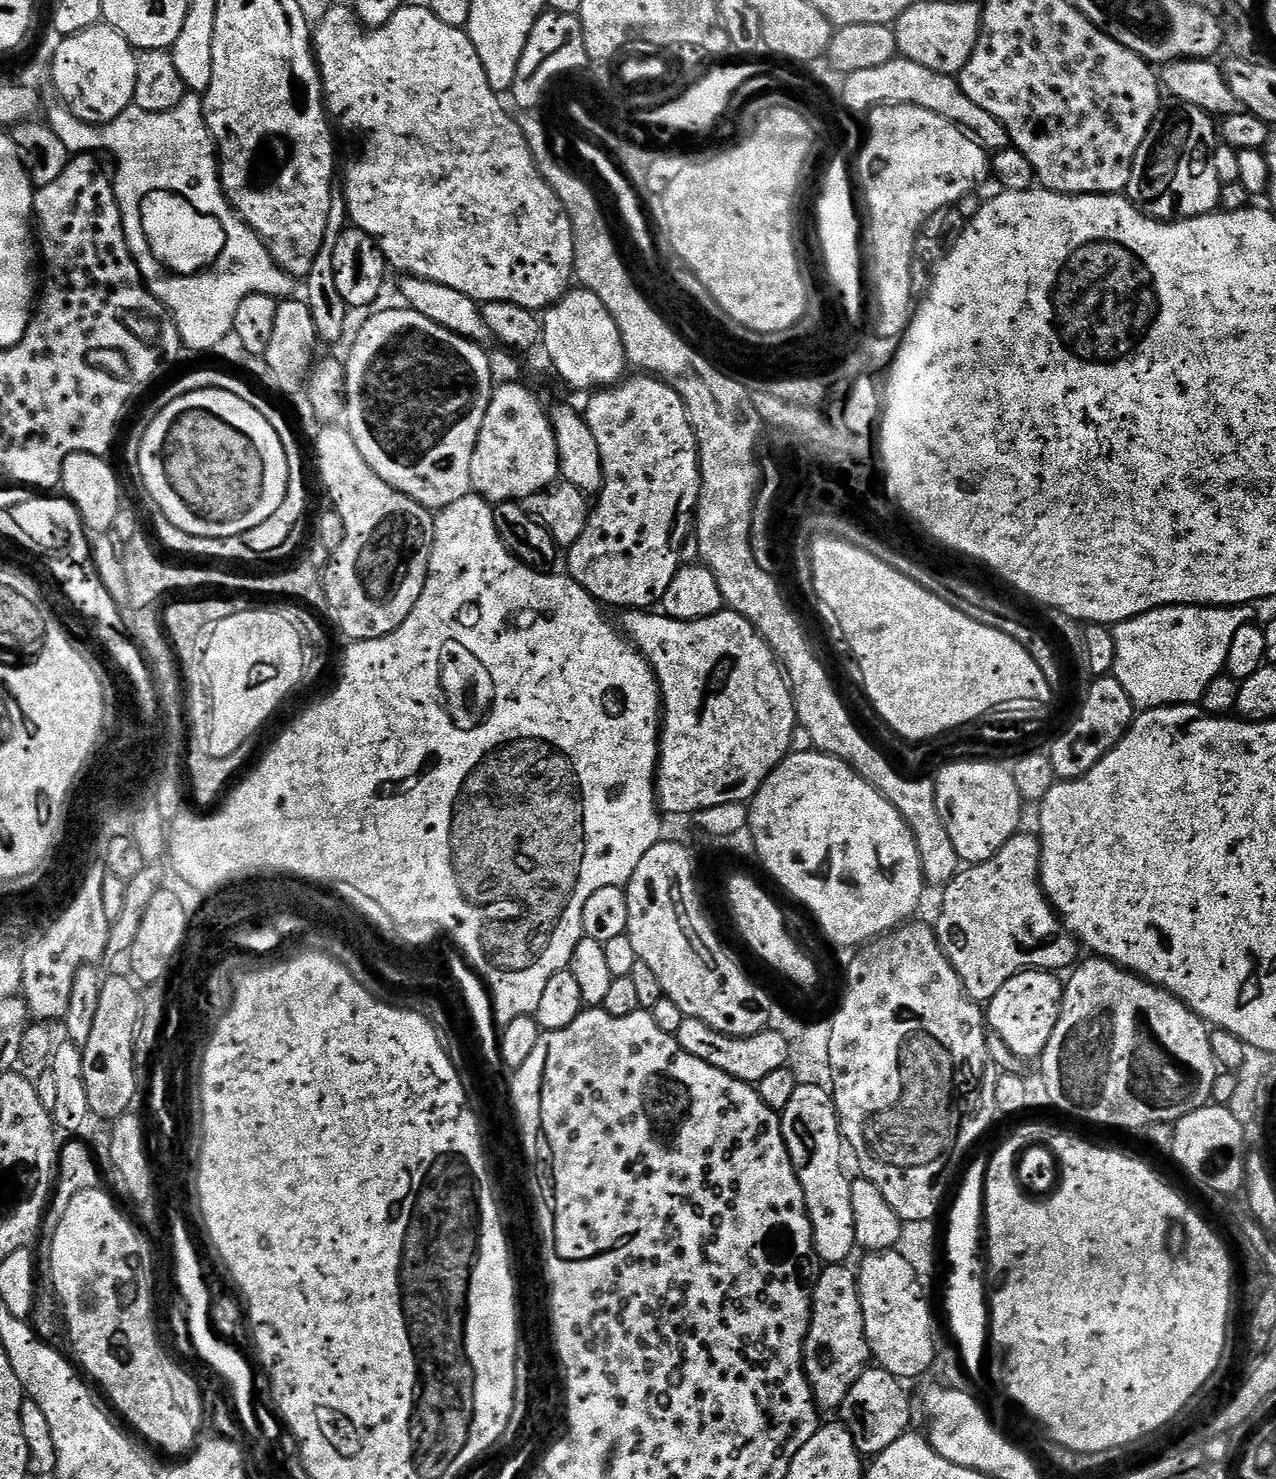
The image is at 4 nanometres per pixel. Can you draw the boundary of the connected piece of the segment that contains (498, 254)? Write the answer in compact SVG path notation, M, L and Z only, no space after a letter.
M403 6L384 26L367 32L351 7L332 8L321 18L320 25L315 25L314 51L316 64L320 68L320 81L324 84L327 111L335 119L337 116L341 126L360 143L360 157L353 162L352 169L342 181L348 219L371 240L375 240L389 269L397 268L400 274L450 286L450 290L459 290L484 304L514 302L514 306L522 306L534 313L551 308L564 297L573 283L576 266L574 234L568 212L562 206L556 191L541 178L522 130L516 125L513 113L504 109L504 104L500 101L503 99L490 86L486 70L482 70L482 62L478 59L478 50L474 50L474 42L470 42L465 29L446 26L446 22L434 18L426 6Z

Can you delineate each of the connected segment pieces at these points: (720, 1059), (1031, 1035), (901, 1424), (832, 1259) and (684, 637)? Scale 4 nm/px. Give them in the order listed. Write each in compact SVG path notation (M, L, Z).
M685 1018L674 1035L682 1050L686 1050L686 1054L702 1058L702 1062L730 1074L735 1080L741 1080L744 1084L759 1085L760 1080L766 1078L766 1074L771 1074L772 1071L785 1067L788 1063L786 1038L779 1030L759 1032L753 1036L727 1036L706 1026L706 1022Z
M1048 970L1019 972L1017 976L1005 982L1002 990L998 990L998 994L994 994L992 1000L987 1001L987 1027L996 1032L998 1038L1002 1038L1002 1042L1006 1042L1006 1046L1010 1046L1010 1050L1014 1050L1014 1054L1018 1054L1020 1059L1025 1062L1035 1061L1042 1055L1046 1042L1050 1042L1050 1034L1054 1034L1054 1026L1058 1026L1060 1003L1064 997L1064 984L1056 976L1059 975L1053 974Z
M870 1366L850 1386L850 1394L838 1409L839 1423L854 1438L854 1446L859 1450L861 1457L874 1458L886 1446L894 1446L898 1438L902 1438L909 1431L912 1424L912 1400L908 1397L905 1385L894 1374L890 1374L879 1366Z
M797 1084L786 1110L780 1116L780 1129L784 1135L796 1177L804 1191L804 1201L812 1223L812 1241L816 1247L816 1254L825 1265L845 1263L849 1259L847 1256L857 1251L854 1206L850 1206L852 1180L844 1173L844 1164L840 1161L840 1144L842 1148L840 1119L832 1101L831 1091L809 1084Z
M652 610L625 611L623 613L622 632L627 639L639 648L644 659L651 664L652 670L656 674L656 680L660 683L662 727L660 730L660 758L656 770L656 798L661 813L668 815L669 812L672 816L689 815L688 817L691 817L702 810L710 810L710 806L726 806L727 804L742 804L751 801L758 789L764 784L765 778L784 761L784 757L788 755L793 747L792 735L798 732L792 690L788 686L776 655L772 653L772 648L763 640L754 625L731 610L725 610L701 620L675 620L663 614L655 616L656 614Z

